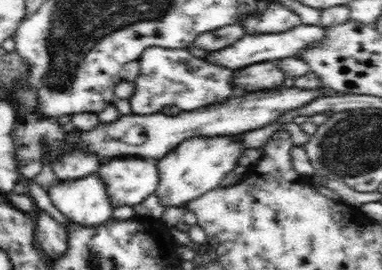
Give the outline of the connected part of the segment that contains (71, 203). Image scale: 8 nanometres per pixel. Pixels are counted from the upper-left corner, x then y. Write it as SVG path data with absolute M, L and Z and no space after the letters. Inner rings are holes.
M99 173L78 179L56 180L48 193L55 208L72 224L94 227L112 217L111 199Z

